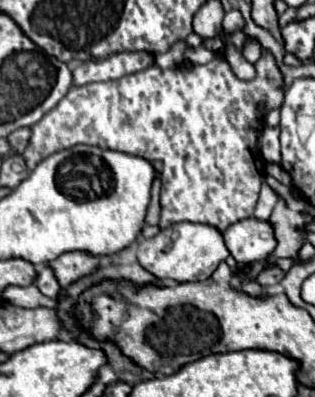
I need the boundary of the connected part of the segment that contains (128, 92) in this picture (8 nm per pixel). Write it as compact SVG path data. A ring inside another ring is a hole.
M265 50L261 54L261 58L255 62L255 70L257 70L257 76L253 80L239 80L229 62L225 60L225 56L221 54L215 54L215 58L205 64L205 66L193 66L193 64L181 64L177 68L159 68L159 66L149 66L137 74L129 74L125 78L119 78L119 80L109 80L109 82L91 82L91 84L85 84L85 86L71 86L71 90L67 92L65 98L61 98L61 102L49 110L49 114L45 114L45 118L41 118L41 122L33 124L33 136L31 136L31 142L29 146L25 148L23 152L23 158L25 158L25 164L27 164L27 170L31 172L43 158L59 152L59 150L65 150L65 148L73 148L77 144L89 144L89 146L99 146L103 150L117 150L117 152L125 152L125 154L133 154L133 156L139 156L139 158L145 158L145 160L161 160L163 162L163 172L161 172L161 220L159 220L159 228L167 228L175 222L201 222L201 224L211 224L215 228L219 228L221 232L225 232L231 224L243 220L243 218L249 218L253 216L253 210L255 210L255 204L257 204L257 198L259 198L259 190L261 190L261 184L263 184L263 174L265 174L265 162L259 154L259 134L261 134L261 128L263 128L263 120L261 120L261 104L265 106L265 112L273 110L273 108L281 108L281 98L285 96L285 80L283 80L283 74L275 62L275 56Z

